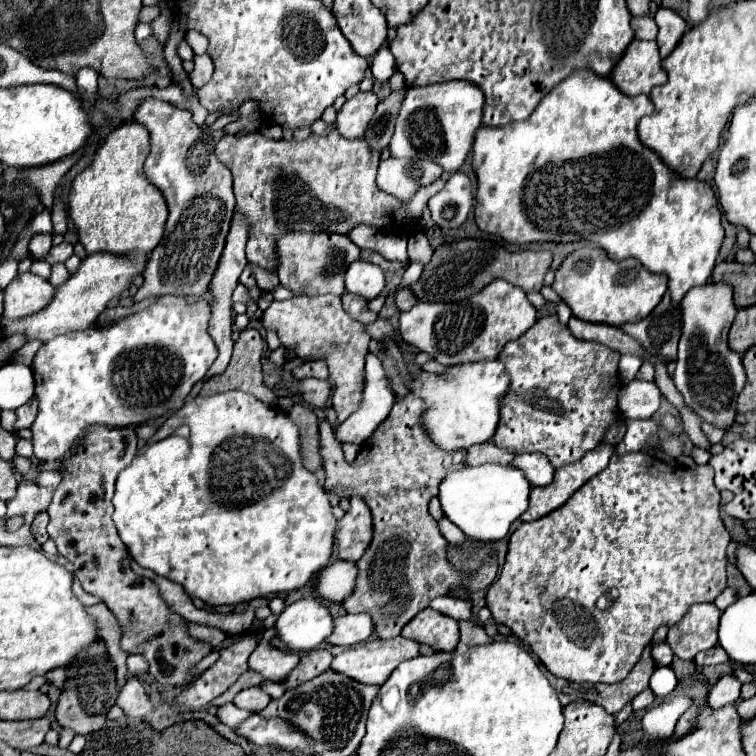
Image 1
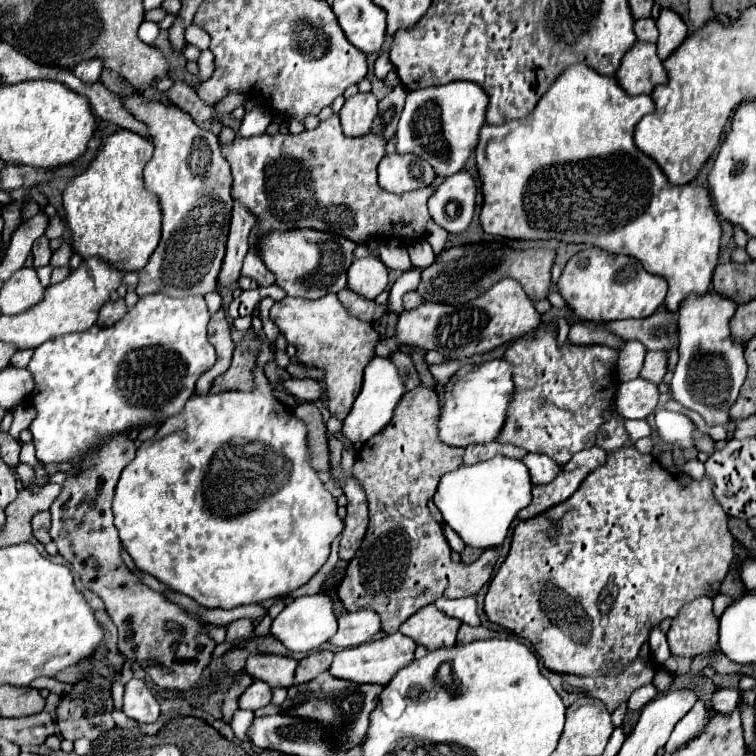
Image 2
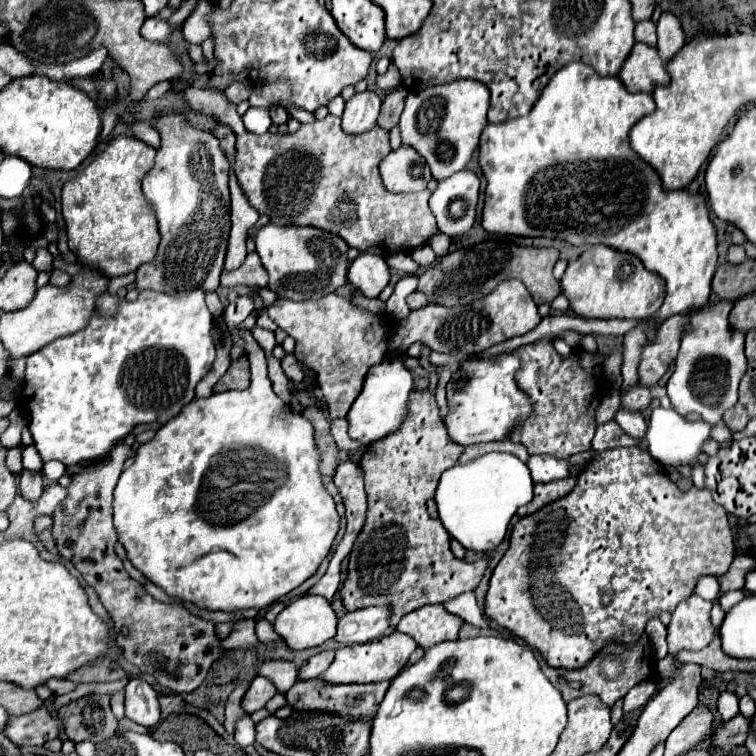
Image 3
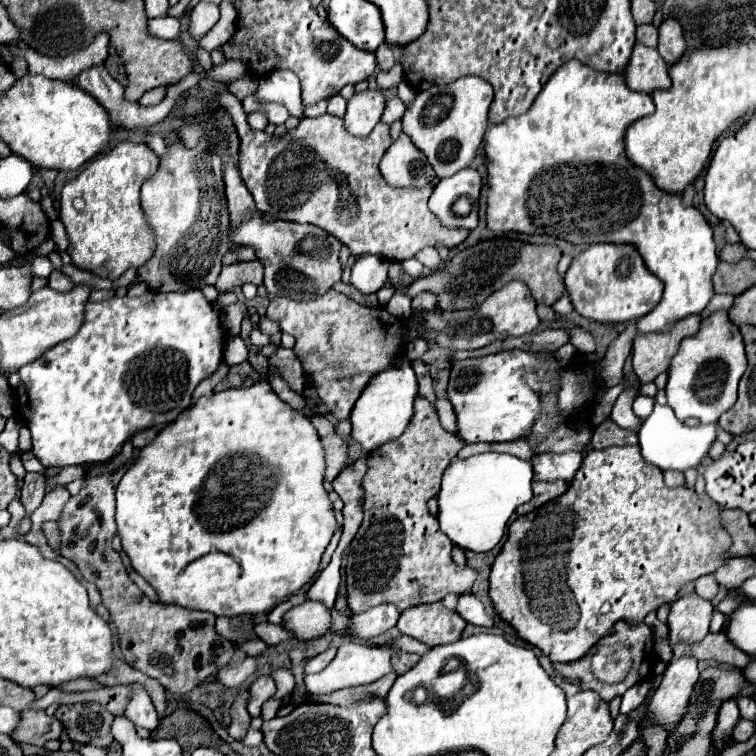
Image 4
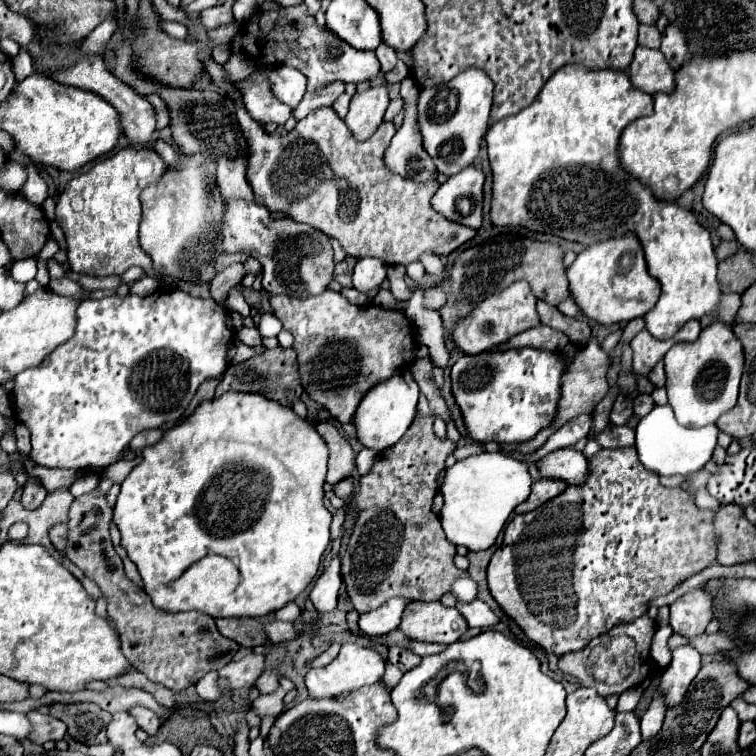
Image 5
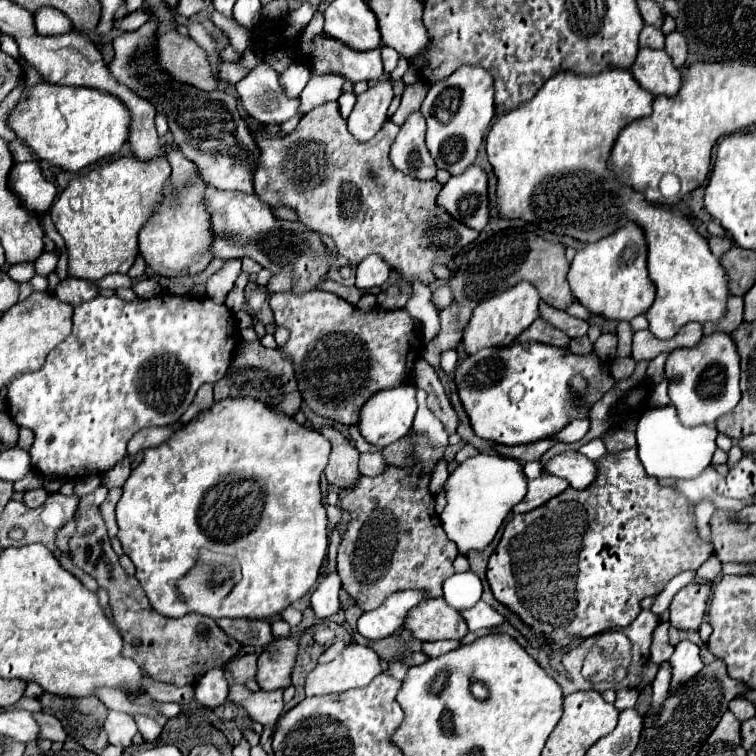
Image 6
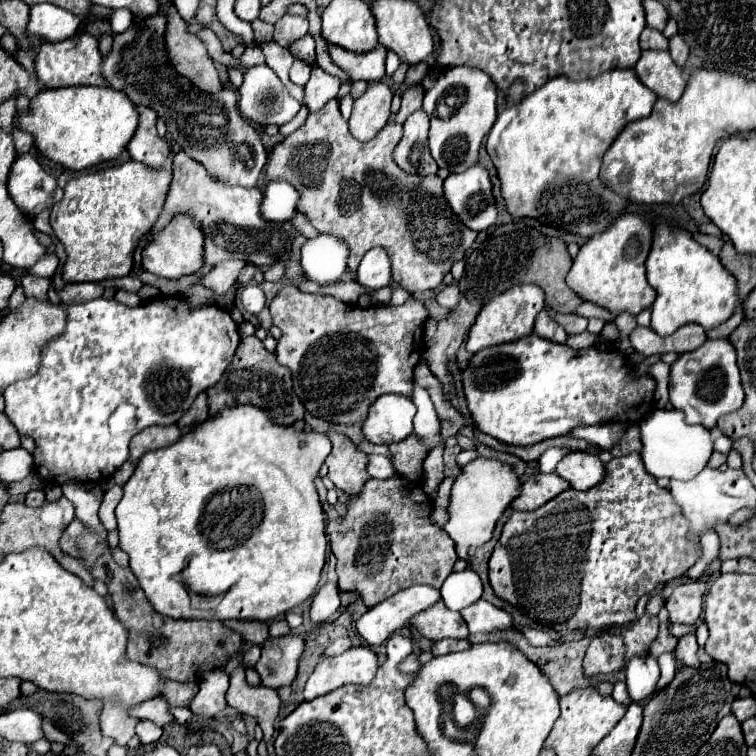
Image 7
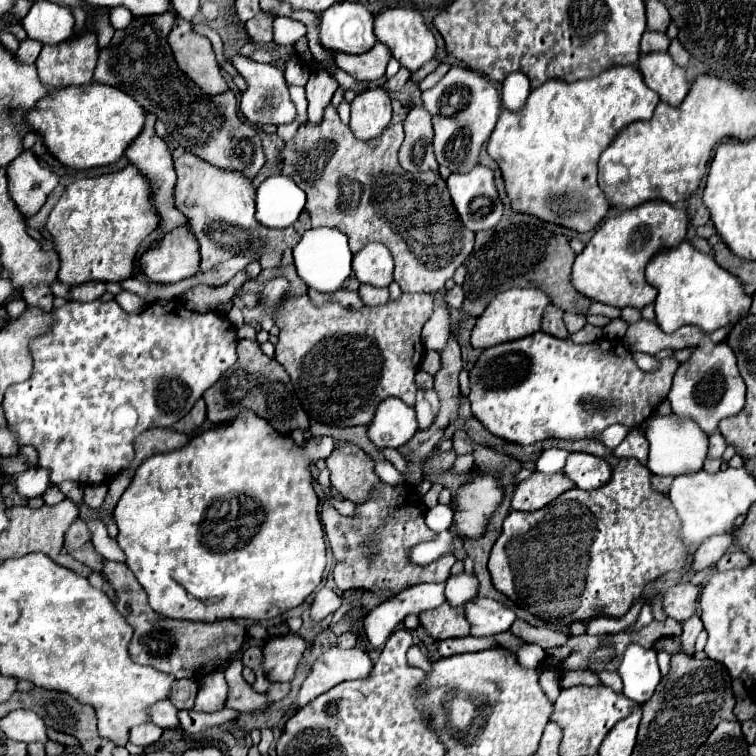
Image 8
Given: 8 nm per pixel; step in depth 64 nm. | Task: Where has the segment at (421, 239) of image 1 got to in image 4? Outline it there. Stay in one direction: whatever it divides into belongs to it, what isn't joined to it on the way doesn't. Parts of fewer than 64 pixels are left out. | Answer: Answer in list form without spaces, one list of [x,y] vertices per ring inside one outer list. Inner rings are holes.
[[[424,248],[422,252],[418,252],[416,258],[418,258],[430,272],[438,272],[438,270],[444,268],[444,262],[440,260],[436,248]]]

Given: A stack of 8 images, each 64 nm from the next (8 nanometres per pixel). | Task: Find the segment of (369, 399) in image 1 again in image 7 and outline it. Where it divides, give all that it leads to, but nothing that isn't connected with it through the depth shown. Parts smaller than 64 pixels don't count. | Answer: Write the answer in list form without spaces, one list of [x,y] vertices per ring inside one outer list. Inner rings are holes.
[[[382,396],[374,402],[370,416],[364,424],[364,436],[372,444],[394,444],[402,442],[414,432],[412,418],[416,414],[416,406],[406,396]]]

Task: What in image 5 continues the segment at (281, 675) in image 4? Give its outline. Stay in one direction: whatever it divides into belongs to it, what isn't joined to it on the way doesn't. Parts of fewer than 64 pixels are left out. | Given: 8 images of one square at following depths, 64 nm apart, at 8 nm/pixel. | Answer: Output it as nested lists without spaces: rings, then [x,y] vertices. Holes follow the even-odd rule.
[[[284,678],[282,684],[280,684],[280,688],[278,688],[276,692],[272,692],[272,694],[260,694],[260,696],[252,702],[252,710],[254,710],[260,718],[264,718],[264,716],[278,718],[278,714],[282,714],[282,710],[284,710],[282,698],[284,698],[284,694],[286,694],[288,690],[292,690],[292,688],[294,688],[294,684],[292,684],[288,678]]]

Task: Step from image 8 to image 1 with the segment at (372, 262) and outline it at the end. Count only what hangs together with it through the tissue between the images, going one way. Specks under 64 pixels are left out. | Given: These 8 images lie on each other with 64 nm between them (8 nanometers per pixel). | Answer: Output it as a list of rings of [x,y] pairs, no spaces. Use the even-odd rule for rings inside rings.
[[[366,260],[352,262],[344,278],[346,278],[346,290],[366,300],[374,300],[384,288],[384,270]]]

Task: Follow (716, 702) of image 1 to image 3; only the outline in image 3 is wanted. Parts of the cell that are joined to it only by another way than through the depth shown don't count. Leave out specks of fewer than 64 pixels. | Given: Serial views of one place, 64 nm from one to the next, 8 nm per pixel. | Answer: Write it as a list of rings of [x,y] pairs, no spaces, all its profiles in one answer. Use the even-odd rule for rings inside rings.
[[[722,692],[722,696],[718,698],[718,712],[722,722],[732,720],[738,714],[738,698],[732,692]]]

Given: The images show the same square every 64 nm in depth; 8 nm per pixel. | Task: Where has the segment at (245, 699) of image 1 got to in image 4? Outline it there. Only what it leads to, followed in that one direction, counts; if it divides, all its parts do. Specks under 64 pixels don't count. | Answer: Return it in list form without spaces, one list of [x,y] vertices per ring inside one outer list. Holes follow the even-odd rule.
[[[260,676],[260,678],[256,678],[256,682],[252,684],[250,692],[252,692],[252,698],[250,698],[250,702],[248,702],[248,712],[250,712],[252,718],[258,718],[264,700],[268,700],[268,698],[276,692],[276,682],[274,682],[272,676]]]

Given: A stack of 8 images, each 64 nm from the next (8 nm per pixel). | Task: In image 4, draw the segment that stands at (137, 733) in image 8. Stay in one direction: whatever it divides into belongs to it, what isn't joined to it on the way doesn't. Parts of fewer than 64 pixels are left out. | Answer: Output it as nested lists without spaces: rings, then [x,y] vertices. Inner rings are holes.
[[[132,684],[132,690],[134,690],[134,696],[130,700],[130,704],[126,706],[126,716],[136,724],[136,726],[142,726],[146,730],[156,730],[158,726],[158,714],[156,714],[156,708],[148,696],[148,692],[144,690],[144,686],[140,684]]]

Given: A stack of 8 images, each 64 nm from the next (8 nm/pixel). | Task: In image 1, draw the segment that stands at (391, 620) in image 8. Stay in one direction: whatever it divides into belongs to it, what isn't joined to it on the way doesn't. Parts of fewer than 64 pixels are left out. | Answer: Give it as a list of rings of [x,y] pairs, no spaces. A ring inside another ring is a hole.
[[[368,612],[360,614],[344,614],[334,620],[334,632],[326,638],[326,642],[336,646],[354,646],[370,640],[374,634],[374,620]]]

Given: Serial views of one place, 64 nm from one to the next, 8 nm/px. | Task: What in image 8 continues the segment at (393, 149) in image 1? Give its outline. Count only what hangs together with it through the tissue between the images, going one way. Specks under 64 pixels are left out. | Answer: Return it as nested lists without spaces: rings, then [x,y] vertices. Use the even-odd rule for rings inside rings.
[[[452,66],[452,70],[432,90],[422,92],[422,104],[432,114],[438,164],[448,166],[452,172],[470,172],[470,168],[478,164],[480,150],[488,142],[502,112],[500,94],[492,80],[466,68]]]

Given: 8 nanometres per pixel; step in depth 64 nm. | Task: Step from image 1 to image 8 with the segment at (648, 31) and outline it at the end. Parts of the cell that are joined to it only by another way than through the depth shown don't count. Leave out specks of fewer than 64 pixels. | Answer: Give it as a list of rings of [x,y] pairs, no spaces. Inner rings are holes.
[[[644,32],[642,36],[642,44],[640,44],[640,52],[642,54],[650,54],[650,52],[666,52],[668,50],[668,36],[660,34],[660,32]]]

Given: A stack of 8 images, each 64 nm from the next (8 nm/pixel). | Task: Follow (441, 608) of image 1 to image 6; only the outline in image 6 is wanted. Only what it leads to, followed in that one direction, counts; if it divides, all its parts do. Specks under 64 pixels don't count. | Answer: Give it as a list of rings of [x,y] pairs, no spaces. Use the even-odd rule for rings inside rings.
[[[480,600],[480,602],[476,602],[472,608],[468,608],[468,610],[460,610],[460,614],[462,614],[462,618],[464,620],[468,620],[466,624],[468,624],[468,628],[470,628],[470,632],[476,632],[476,630],[480,630],[480,628],[496,628],[496,626],[500,626],[506,618],[500,614],[500,612],[496,612],[490,604],[486,604],[484,600]]]

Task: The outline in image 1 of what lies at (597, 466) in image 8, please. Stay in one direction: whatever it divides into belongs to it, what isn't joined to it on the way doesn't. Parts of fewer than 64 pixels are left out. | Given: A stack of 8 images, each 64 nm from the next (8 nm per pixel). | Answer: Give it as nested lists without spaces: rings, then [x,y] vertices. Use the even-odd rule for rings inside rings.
[[[518,454],[512,464],[518,464],[526,472],[532,486],[546,486],[554,478],[554,466],[542,454]]]

